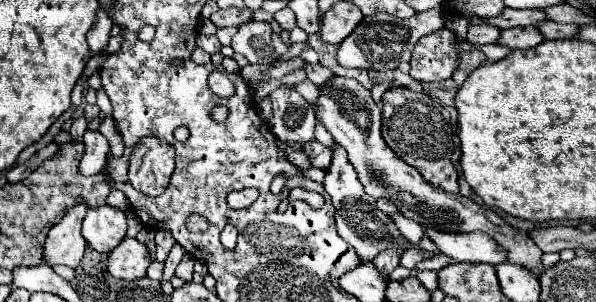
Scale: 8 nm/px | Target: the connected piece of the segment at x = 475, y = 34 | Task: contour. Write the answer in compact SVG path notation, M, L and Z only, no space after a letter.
M489 24L473 26L469 30L471 44L491 44L491 42L497 42L499 34L501 34L501 28L495 28L495 26L489 26Z

